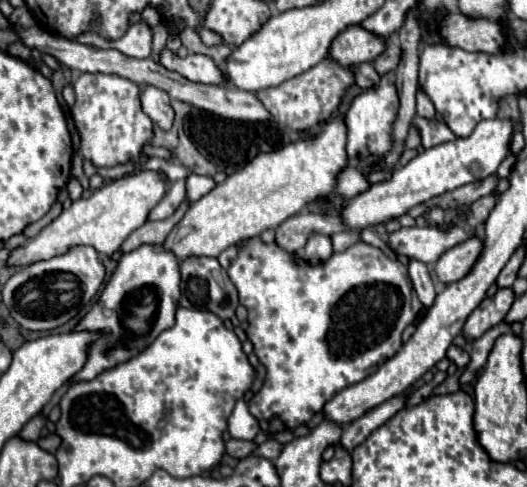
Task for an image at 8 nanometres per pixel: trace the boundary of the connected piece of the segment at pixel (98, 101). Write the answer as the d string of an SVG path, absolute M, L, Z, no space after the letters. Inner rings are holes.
M79 74L75 84L75 104L71 106L71 114L75 120L75 126L81 136L81 154L83 158L91 160L93 166L105 168L105 166L117 166L125 164L129 160L137 160L141 156L143 146L151 144L153 138L153 122L151 118L141 110L141 86L121 78L117 74Z

